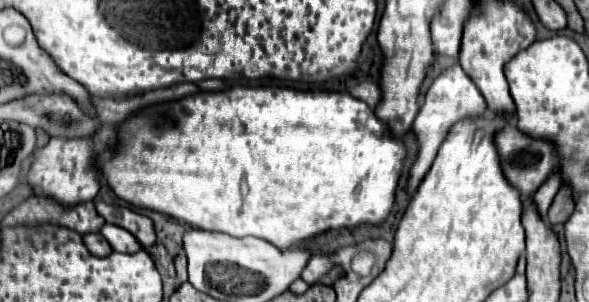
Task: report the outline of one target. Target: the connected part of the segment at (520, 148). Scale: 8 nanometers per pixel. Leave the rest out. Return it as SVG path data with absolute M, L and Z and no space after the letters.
M508 123L506 129L498 133L498 139L494 139L494 143L498 143L498 155L502 155L502 173L510 179L510 185L520 191L522 197L530 197L546 181L546 177L554 171L558 163L554 147L550 143L530 139L518 127L514 127L514 123Z

